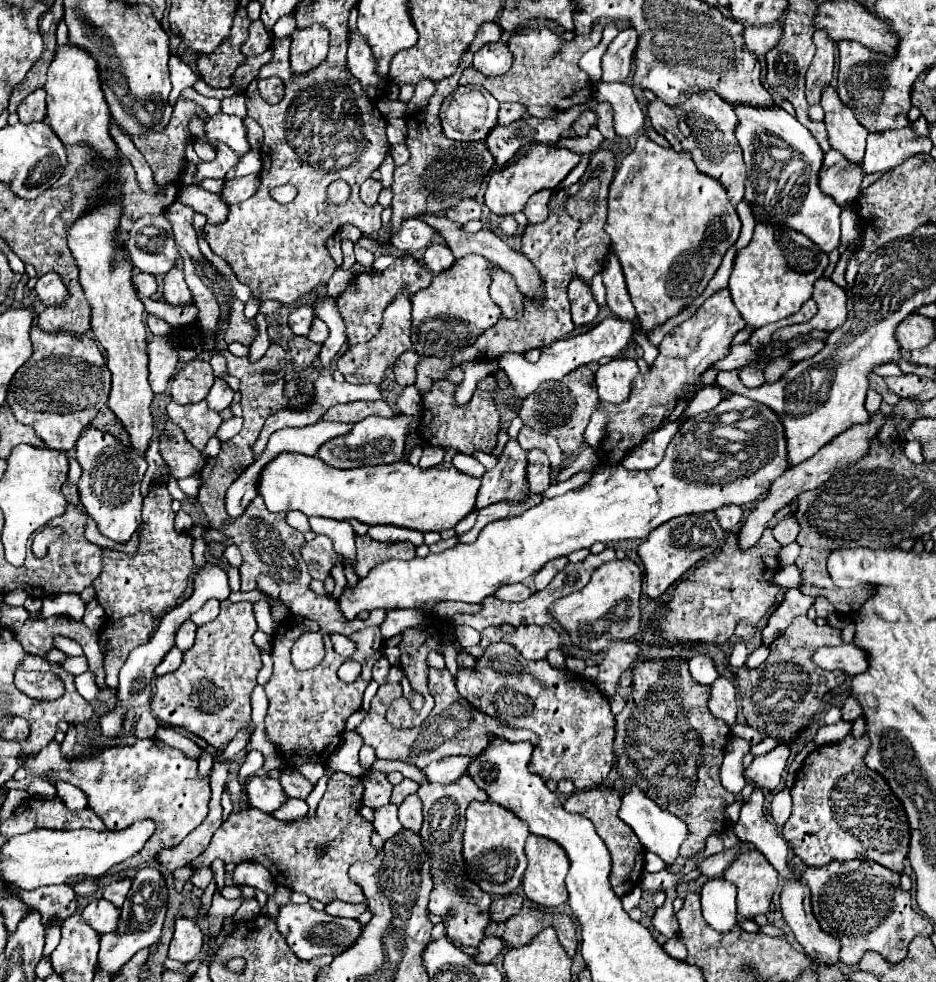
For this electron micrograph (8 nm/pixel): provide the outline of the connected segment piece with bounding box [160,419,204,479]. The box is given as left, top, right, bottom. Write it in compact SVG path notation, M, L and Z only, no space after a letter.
M170 419L164 423L164 433L160 437L160 455L164 457L170 475L174 479L190 477L204 465L204 457L200 451L196 451L184 437L182 429L174 425Z

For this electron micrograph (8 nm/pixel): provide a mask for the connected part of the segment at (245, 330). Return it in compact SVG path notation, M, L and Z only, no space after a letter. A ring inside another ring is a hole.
M226 293L226 301L228 301L228 307L230 307L230 315L228 315L228 329L224 333L224 339L226 343L232 343L232 341L240 341L244 345L250 345L252 339L256 337L256 325L254 325L254 319L246 319L244 317L244 303L238 301L236 297L228 297Z

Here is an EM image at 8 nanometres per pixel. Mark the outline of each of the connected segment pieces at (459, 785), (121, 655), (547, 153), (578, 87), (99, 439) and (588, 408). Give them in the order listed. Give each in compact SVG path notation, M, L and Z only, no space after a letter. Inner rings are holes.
M464 775L460 781L450 785L438 785L438 783L420 785L418 797L424 803L424 825L420 837L422 837L422 845L426 845L426 851L430 853L430 865L432 865L430 875L434 881L428 911L444 917L448 939L458 941L466 947L478 947L478 943L484 939L486 925L492 921L490 919L492 897L482 889L478 889L478 885L466 877L466 863L462 857L462 829L466 825L464 813L468 803L474 799L488 801L486 791L478 789L478 785L474 785L474 779Z
M138 613L132 617L122 617L116 621L104 623L104 635L108 637L108 655L104 659L104 671L106 671L106 683L116 685L118 683L118 671L124 665L126 657L132 649L138 645L144 645L154 629L154 621L150 613Z
M534 145L516 163L498 167L492 173L492 177L488 181L486 195L484 195L484 203L496 215L510 215L510 213L522 211L532 193L542 191L542 189L556 189L558 183L580 163L580 159L582 159L580 153L574 153L566 147Z
M594 23L592 31L588 35L574 37L570 43L562 43L560 35L550 31L546 25L538 25L528 33L516 33L508 41L508 47L514 55L514 63L508 73L500 77L484 77L478 73L478 69L464 69L460 77L460 85L476 83L486 87L500 103L522 103L522 105L548 105L556 111L566 111L574 105L588 105L594 113L598 113L598 123L596 129L604 135L604 139L614 141L616 131L614 131L614 111L610 103L598 103L594 99L594 87L588 79L588 75L578 67L578 59L592 47L596 47L602 39L602 25ZM560 51L558 55L554 55Z
M88 425L76 443L76 461L82 467L78 493L86 513L94 517L102 535L110 537L112 541L126 543L142 523L140 483L146 471L146 459L136 449L126 447L114 435Z
M582 365L576 371L572 371L570 375L566 375L564 381L560 381L558 385L542 383L534 393L530 393L530 397L526 397L526 401L522 401L522 409L518 415L526 427L540 431L540 433L554 435L558 439L562 453L566 457L572 457L584 445L584 441L582 441L584 429L590 421L590 415L592 415L596 403L598 403L598 393L596 393L596 385L594 385L594 373L590 367Z

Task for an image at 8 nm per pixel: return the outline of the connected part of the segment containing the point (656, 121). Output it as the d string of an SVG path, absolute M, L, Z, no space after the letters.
M696 93L694 97L690 97L686 103L678 105L678 107L670 107L666 103L662 103L660 99L648 103L648 119L652 123L652 127L664 135L668 139L668 143L672 145L672 149L676 151L688 151L692 153L692 159L696 163L696 167L700 169L700 173L706 173L710 177L714 177L728 193L728 201L736 207L742 197L744 197L744 177L746 177L746 167L742 161L742 151L738 149L738 139L734 137L734 129L738 127L738 117L734 113L734 107L728 101L722 101L722 97L718 97L716 93Z

